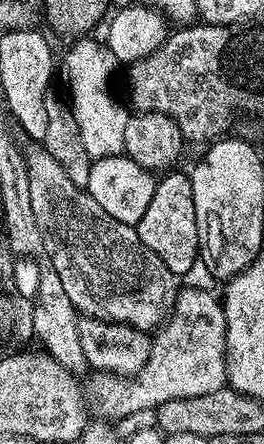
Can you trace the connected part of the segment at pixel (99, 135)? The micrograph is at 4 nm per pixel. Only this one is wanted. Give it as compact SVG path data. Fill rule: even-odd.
M83 37L69 44L70 52L66 55L66 79L70 82L70 101L76 129L79 131L81 148L87 152L91 160L107 159L124 152L124 125L128 125L130 115L114 100L110 92L110 78L114 75L114 67L119 66L118 59L111 53L105 42L94 40L94 37Z

